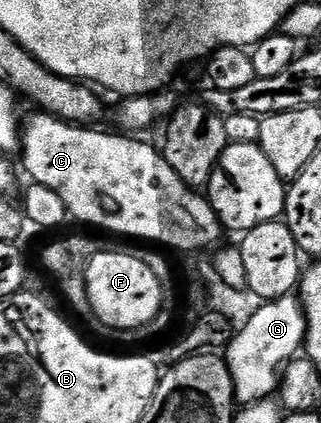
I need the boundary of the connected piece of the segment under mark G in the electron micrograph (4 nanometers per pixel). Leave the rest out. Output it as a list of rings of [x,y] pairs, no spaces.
[[[297,296],[282,297],[278,301],[263,303],[256,315],[248,323],[244,324],[231,336],[229,345],[224,349],[224,360],[228,371],[232,375],[234,384],[234,399],[239,406],[254,405],[258,401],[265,401],[271,396],[270,393],[279,388],[280,370],[286,362],[299,356],[304,345],[304,314],[301,300]]]

